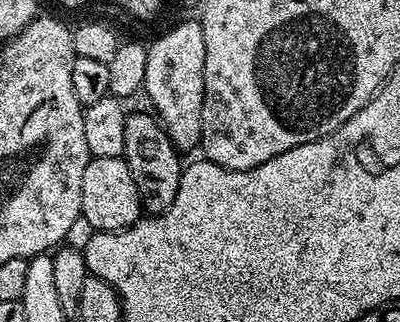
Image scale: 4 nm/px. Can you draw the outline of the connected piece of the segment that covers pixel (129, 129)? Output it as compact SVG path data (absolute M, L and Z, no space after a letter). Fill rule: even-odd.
M128 113L125 120L125 148L123 158L129 172L133 172L133 180L141 195L141 206L151 214L160 214L173 204L179 187L179 177L183 174L183 166L179 162L180 155L169 136L163 130L158 118L152 113Z

